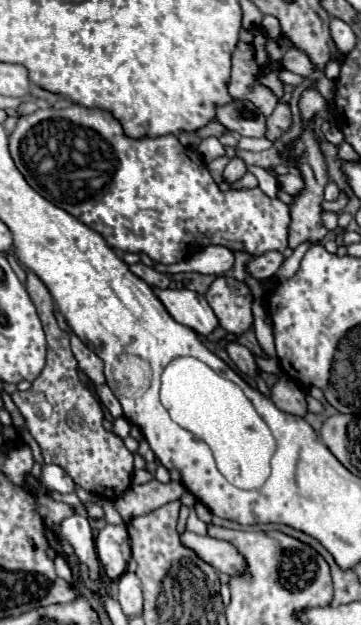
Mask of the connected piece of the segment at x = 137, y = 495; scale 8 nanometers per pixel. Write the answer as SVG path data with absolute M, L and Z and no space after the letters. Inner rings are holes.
M152 479L150 483L144 485L132 485L122 497L116 499L116 511L122 515L124 523L138 515L146 515L154 511L156 507L180 499L182 493L186 491L182 481L172 481L172 483L158 483Z

